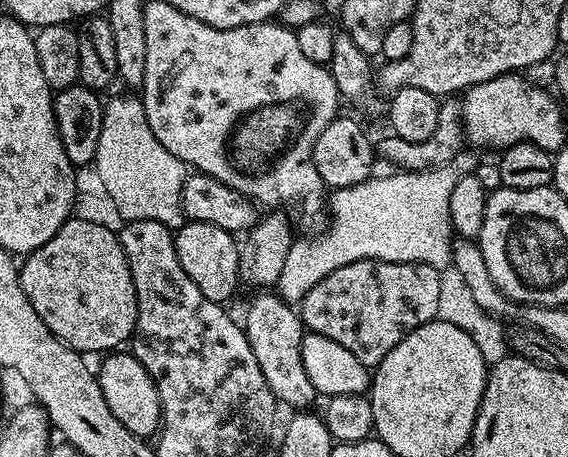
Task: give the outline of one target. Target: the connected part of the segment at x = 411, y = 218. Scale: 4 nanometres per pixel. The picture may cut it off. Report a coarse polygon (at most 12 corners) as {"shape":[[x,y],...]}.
{"shape":[[480,154],[335,189],[292,240],[288,303],[358,261],[451,265],[449,194]]}

